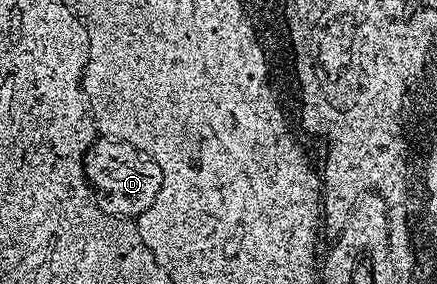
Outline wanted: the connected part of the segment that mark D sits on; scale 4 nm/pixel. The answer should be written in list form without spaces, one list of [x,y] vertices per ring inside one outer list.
[[[96,136],[83,156],[83,166],[93,199],[109,215],[139,219],[158,197],[160,200],[165,185],[164,168],[138,145],[125,143],[116,137]]]

